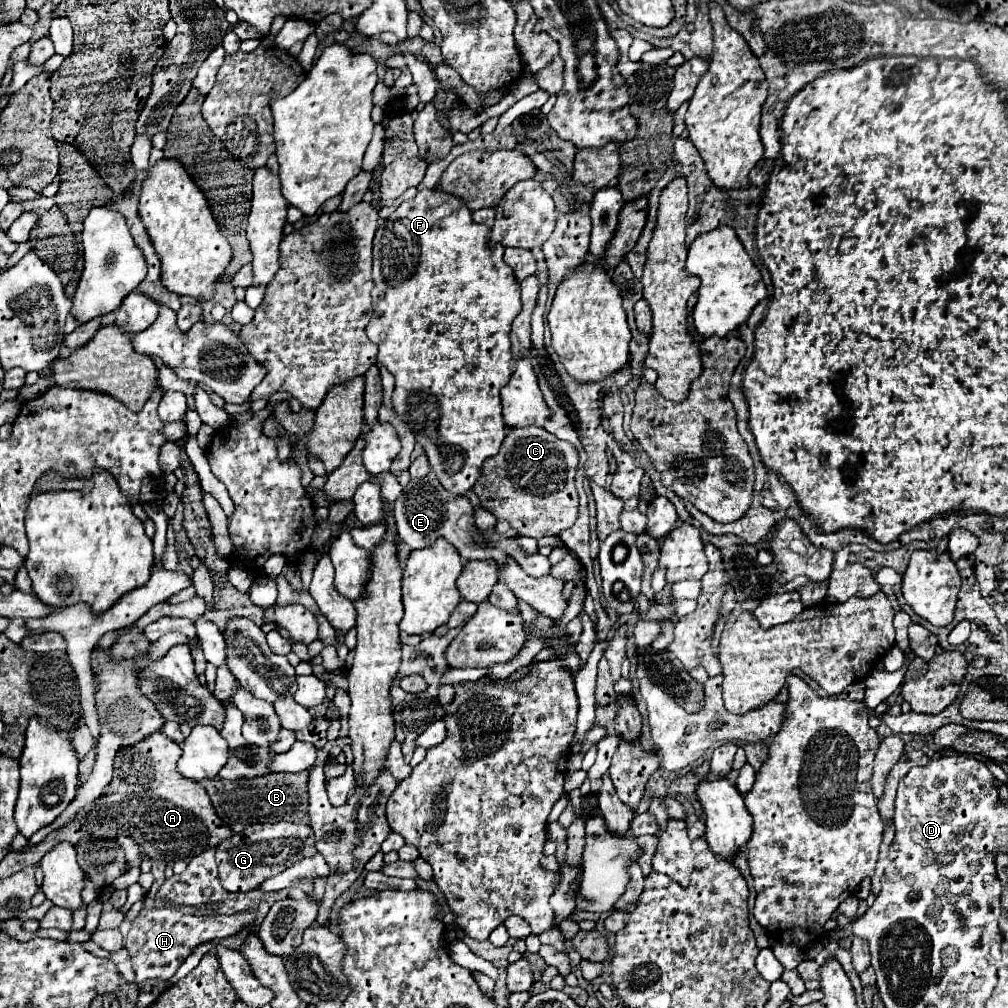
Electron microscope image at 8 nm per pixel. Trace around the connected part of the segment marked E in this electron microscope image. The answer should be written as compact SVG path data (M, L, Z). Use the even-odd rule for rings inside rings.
M432 471L426 477L412 479L402 489L400 497L394 503L394 517L396 517L398 535L404 543L410 545L410 549L424 549L424 547L432 545L438 537L444 537L448 543L452 543L456 547L460 557L466 561L470 561L470 559L494 559L498 563L504 563L506 557L514 557L530 577L538 579L538 577L550 575L552 565L550 565L548 557L544 557L540 553L528 557L520 547L516 547L512 543L512 539L508 539L504 535L492 533L490 537L486 537L484 545L476 545L472 541L472 529L474 529L474 513L472 511L474 509L472 509L472 503L468 501L468 497L454 495L448 489L444 489Z

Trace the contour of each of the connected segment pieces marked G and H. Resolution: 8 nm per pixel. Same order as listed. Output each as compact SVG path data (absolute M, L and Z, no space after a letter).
M274 823L274 825L250 825L242 833L234 833L230 839L222 841L216 847L218 877L226 891L252 891L262 881L278 875L292 863L302 857L308 857L316 851L314 833L310 825L296 823Z
M144 909L132 923L132 929L128 931L126 949L132 957L134 967L134 985L140 989L152 987L156 981L170 979L180 963L192 953L194 947L198 947L204 941L214 939L226 939L230 935L236 935L242 927L250 925L256 919L256 909L246 909L234 915L208 915L208 917L196 917L186 915L176 909Z

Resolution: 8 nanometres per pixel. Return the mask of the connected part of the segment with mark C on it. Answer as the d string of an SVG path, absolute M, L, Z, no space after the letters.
M512 427L504 437L498 455L484 461L482 475L472 489L478 495L482 509L490 511L498 521L506 519L520 535L542 539L546 535L558 535L576 521L576 465L576 449L544 427Z

